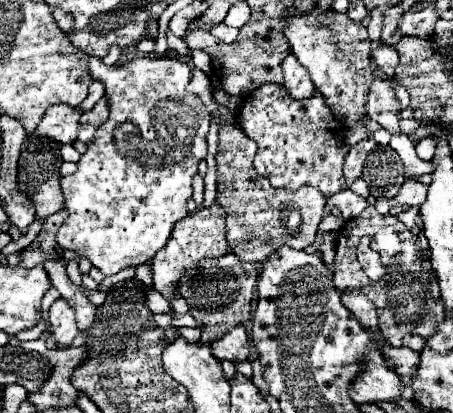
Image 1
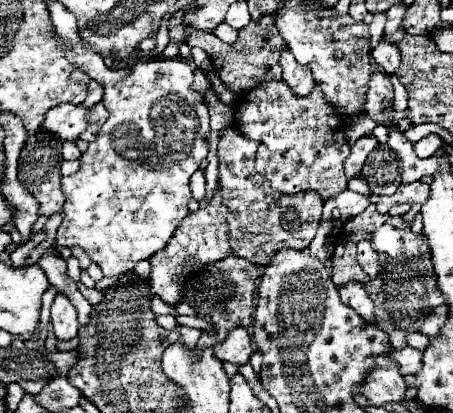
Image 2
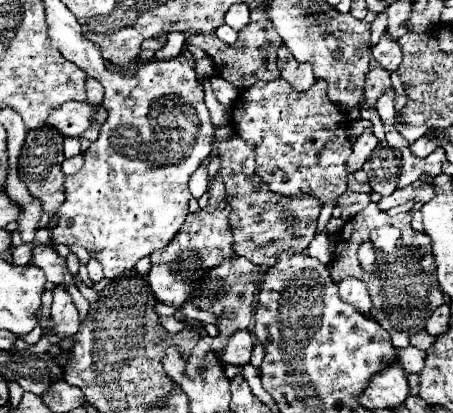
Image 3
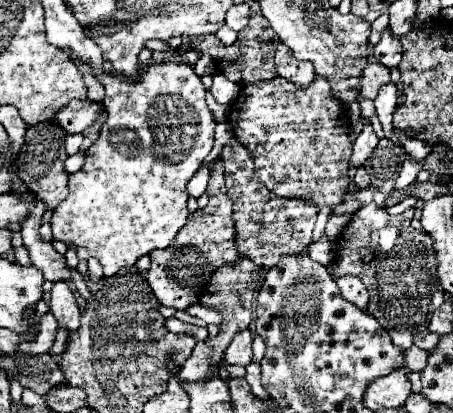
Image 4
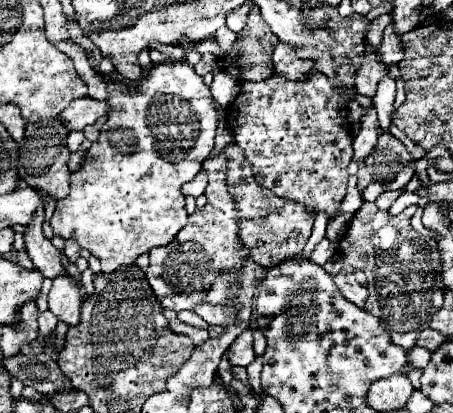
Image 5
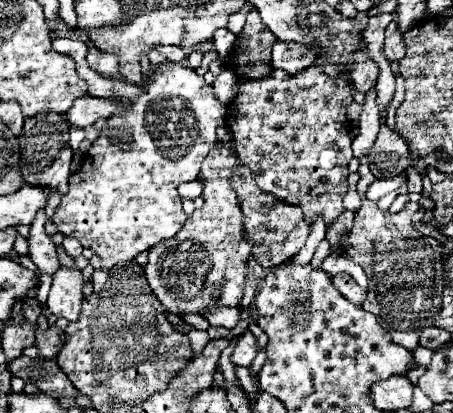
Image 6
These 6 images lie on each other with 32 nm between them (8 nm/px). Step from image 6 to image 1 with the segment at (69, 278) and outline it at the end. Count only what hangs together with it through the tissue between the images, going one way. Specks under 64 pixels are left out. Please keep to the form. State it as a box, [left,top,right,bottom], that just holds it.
[48,298,78,344]

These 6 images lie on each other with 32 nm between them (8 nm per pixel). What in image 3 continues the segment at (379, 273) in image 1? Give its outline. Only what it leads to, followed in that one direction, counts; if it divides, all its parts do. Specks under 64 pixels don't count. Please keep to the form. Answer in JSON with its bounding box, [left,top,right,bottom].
[358,242,376,270]

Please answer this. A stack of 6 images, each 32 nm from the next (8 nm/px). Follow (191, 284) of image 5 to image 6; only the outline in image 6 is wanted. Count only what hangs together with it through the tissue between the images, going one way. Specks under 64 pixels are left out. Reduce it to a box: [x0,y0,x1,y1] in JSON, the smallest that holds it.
[144,142,252,314]

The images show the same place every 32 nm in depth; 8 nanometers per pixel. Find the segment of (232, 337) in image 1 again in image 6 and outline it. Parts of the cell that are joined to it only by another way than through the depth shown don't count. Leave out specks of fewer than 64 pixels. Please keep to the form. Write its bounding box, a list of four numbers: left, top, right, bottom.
[232,330,258,366]

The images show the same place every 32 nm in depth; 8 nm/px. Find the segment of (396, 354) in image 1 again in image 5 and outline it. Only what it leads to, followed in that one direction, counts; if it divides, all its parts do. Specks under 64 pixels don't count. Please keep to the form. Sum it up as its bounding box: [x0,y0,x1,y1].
[408,346,430,368]

